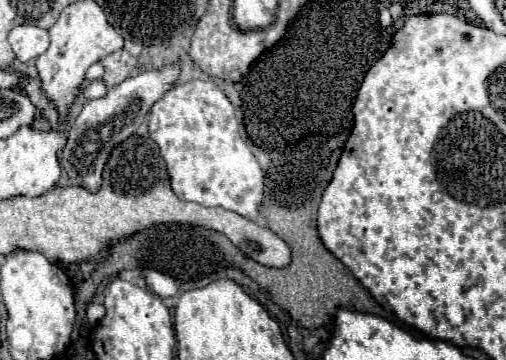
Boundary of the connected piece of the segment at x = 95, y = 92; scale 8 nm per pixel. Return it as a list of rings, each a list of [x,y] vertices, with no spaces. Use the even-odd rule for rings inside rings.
[[[95,80],[87,88],[83,88],[83,94],[87,100],[97,100],[97,98],[105,96],[109,90],[111,90],[111,86],[107,86],[103,80]]]

